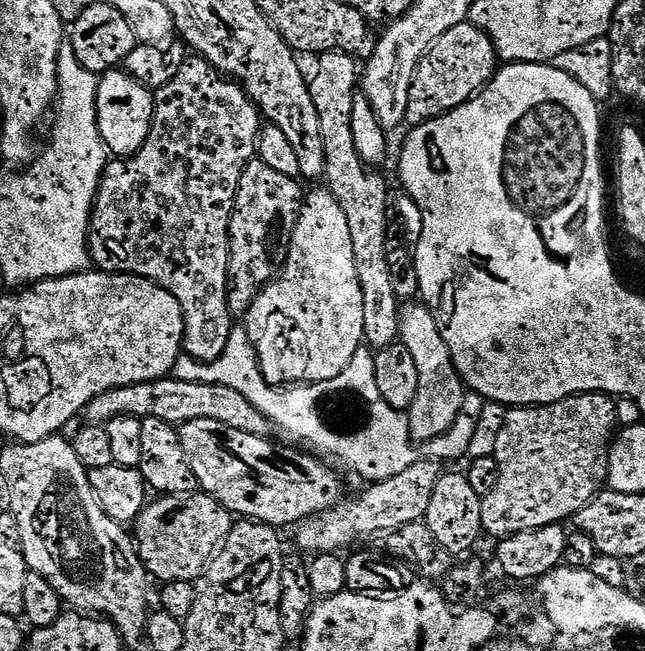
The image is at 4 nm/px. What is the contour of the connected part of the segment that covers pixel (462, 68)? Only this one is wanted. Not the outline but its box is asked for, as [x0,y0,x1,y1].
[407,22,497,126]

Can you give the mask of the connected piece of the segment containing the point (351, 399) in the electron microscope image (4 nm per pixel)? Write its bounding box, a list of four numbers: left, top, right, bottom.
[194,339,418,482]

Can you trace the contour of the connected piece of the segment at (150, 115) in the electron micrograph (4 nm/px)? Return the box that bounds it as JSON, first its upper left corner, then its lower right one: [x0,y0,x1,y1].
[96,70,158,158]

